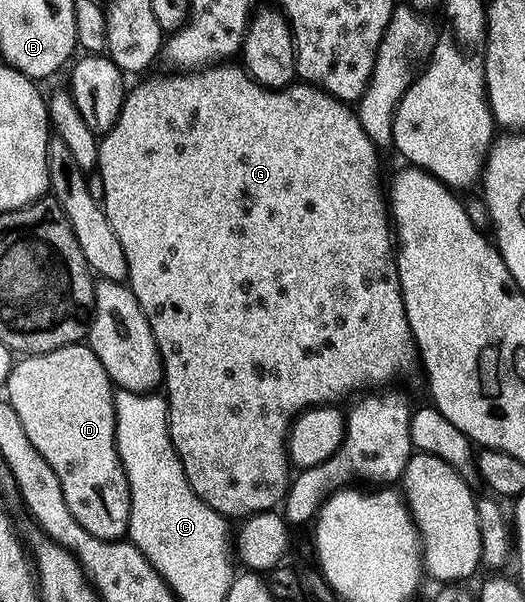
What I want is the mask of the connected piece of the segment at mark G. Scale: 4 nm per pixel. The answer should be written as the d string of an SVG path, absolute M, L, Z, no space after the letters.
M221 63L209 65L195 71L168 71L165 77L152 77L141 85L136 85L127 90L124 106L118 115L118 123L109 133L99 138L100 154L96 160L98 172L102 175L105 197L102 206L114 234L122 243L125 251L126 267L128 268L127 284L132 293L138 299L146 319L150 323L150 331L156 340L156 346L160 352L160 360L164 362L163 392L168 402L168 430L174 451L184 468L186 479L190 487L214 511L229 519L243 519L254 513L266 513L275 510L283 502L290 484L290 462L288 460L288 430L292 428L293 421L306 409L315 409L317 405L330 405L340 403L343 397L351 398L361 391L371 390L373 387L384 387L395 377L408 373L418 365L418 350L416 340L412 338L412 332L406 319L404 310L404 296L400 290L400 276L396 273L396 256L394 252L394 229L390 224L390 205L386 200L386 193L380 190L380 161L376 158L378 146L366 135L362 127L357 110L351 104L339 101L328 93L307 83L293 83L285 89L267 89L262 87L248 76L248 70L236 63Z

